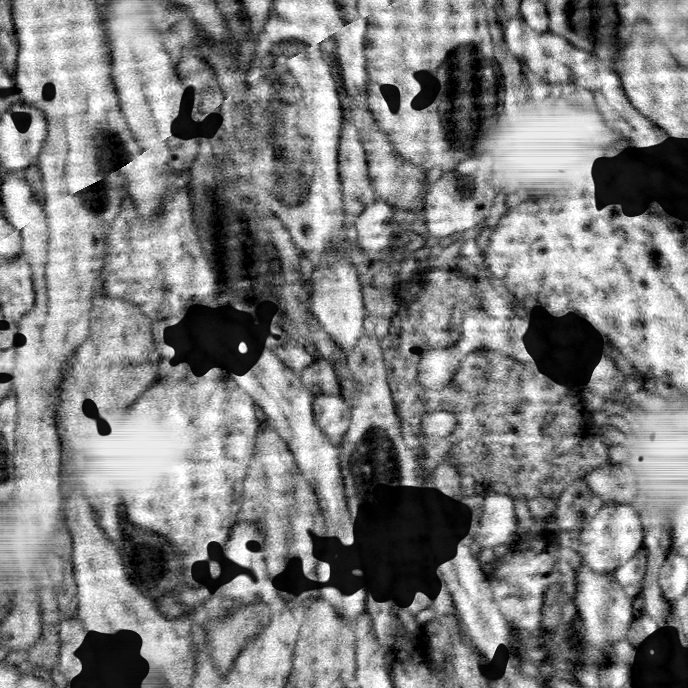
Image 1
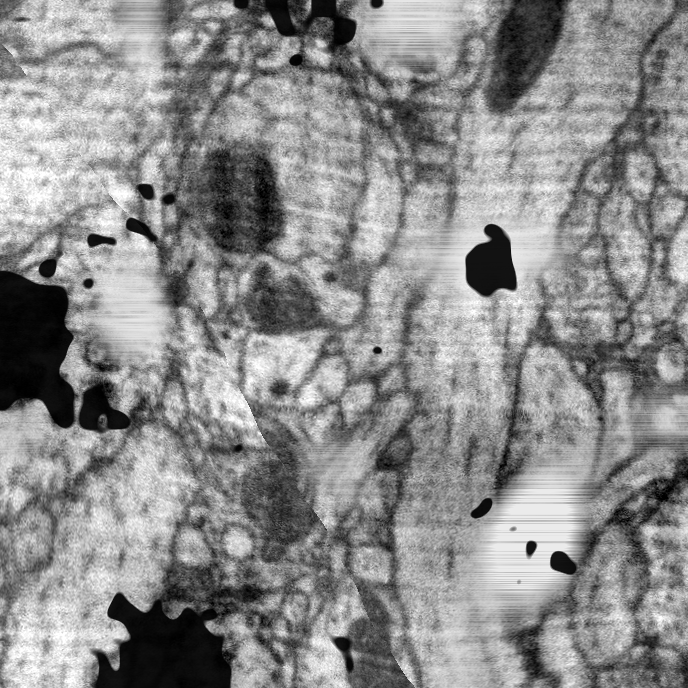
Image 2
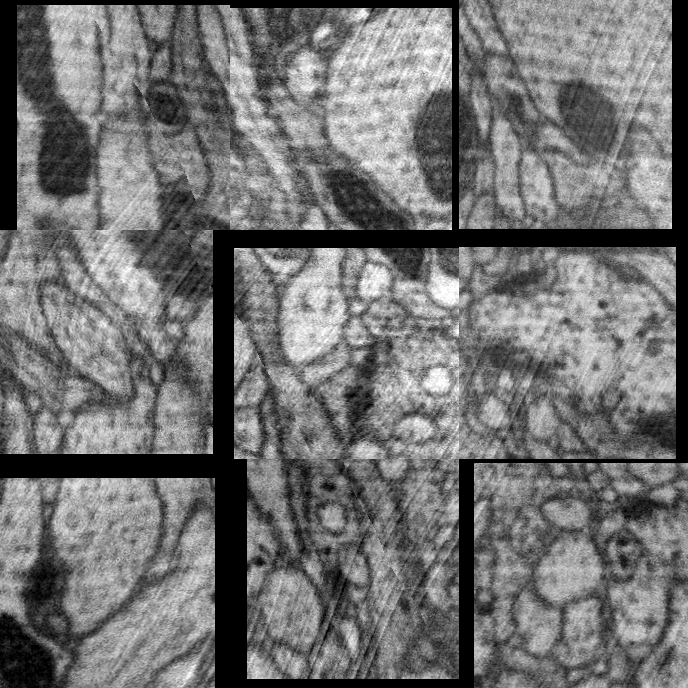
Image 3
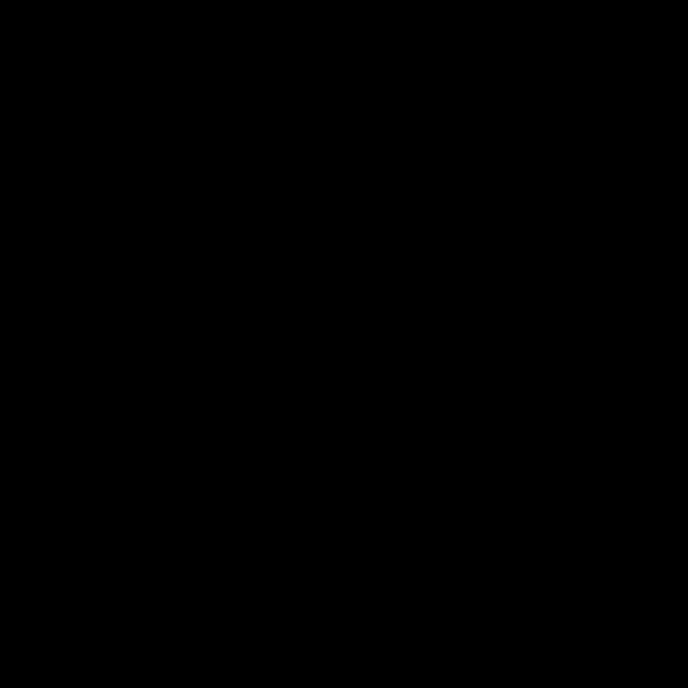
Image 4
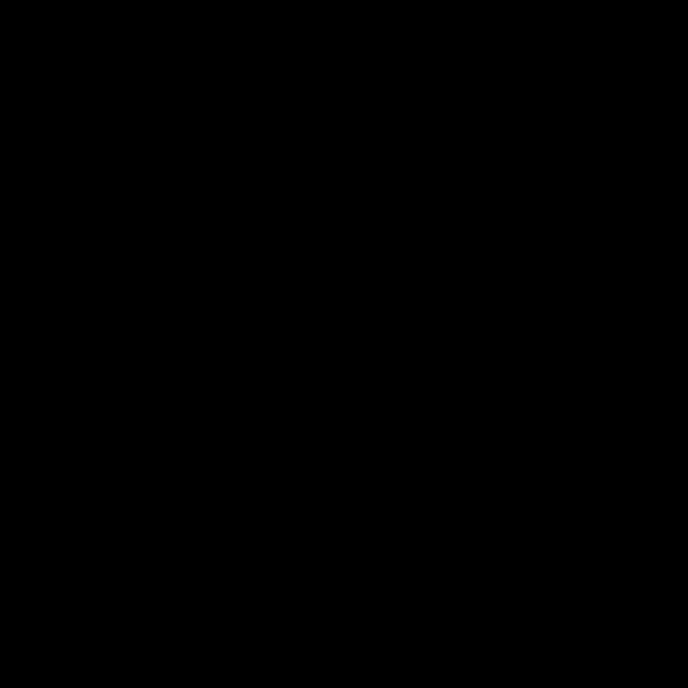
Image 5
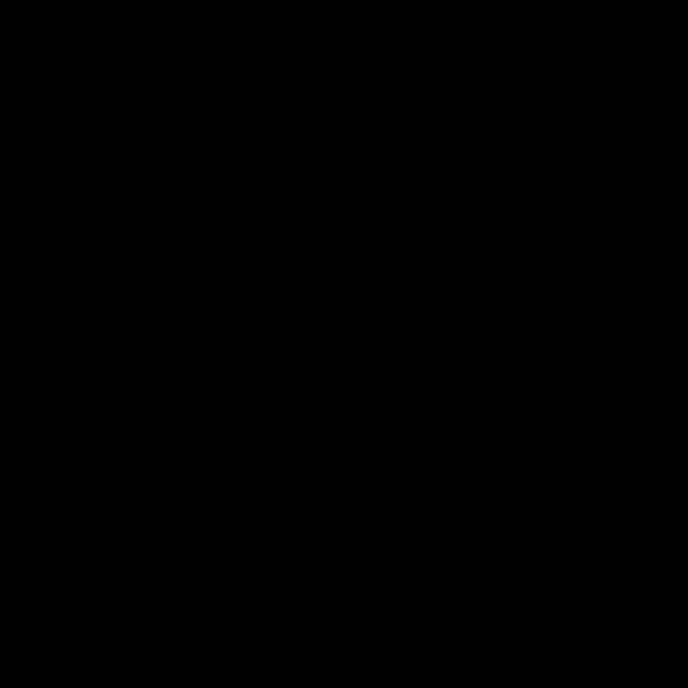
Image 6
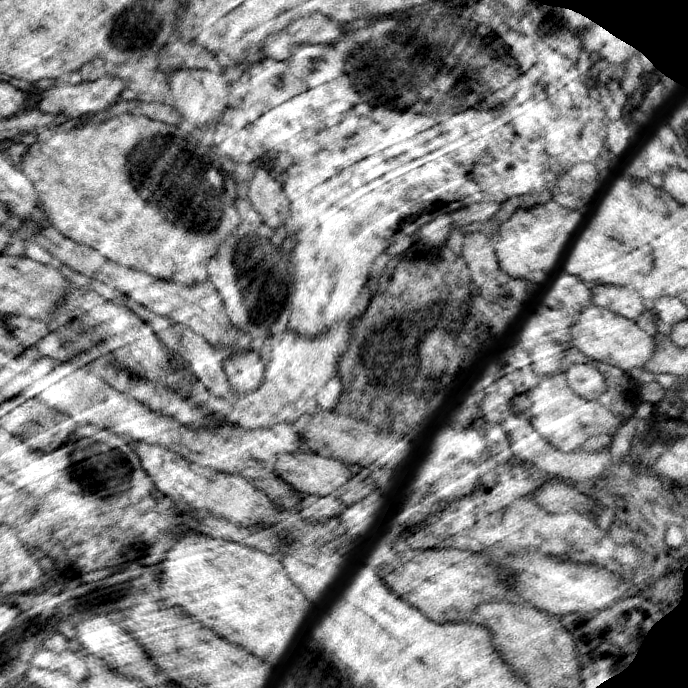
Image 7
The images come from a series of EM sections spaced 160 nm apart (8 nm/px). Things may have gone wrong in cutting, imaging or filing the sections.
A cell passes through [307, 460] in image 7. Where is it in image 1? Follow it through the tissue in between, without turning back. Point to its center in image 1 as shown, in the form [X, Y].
[336, 304]

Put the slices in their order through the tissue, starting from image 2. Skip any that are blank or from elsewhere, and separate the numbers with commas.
2, 7, 1, 3

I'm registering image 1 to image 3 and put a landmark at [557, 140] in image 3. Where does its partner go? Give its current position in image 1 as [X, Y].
[577, 64]

